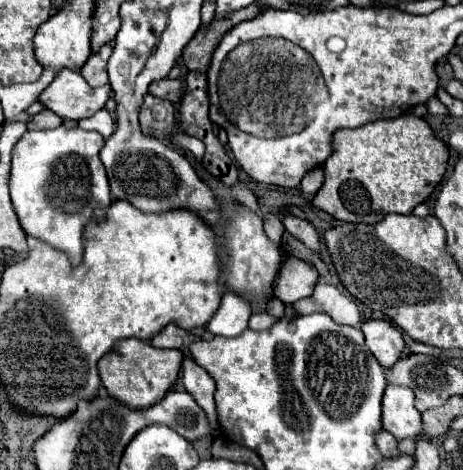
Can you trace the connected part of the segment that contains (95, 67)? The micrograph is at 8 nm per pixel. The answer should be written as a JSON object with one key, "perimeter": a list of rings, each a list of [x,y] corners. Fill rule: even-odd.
{"perimeter":[[[103,45],[97,53],[93,53],[85,67],[81,69],[81,75],[85,77],[85,81],[91,85],[91,87],[99,87],[99,85],[105,85],[109,79],[107,79],[107,61],[111,57],[111,47],[109,45]]]}

